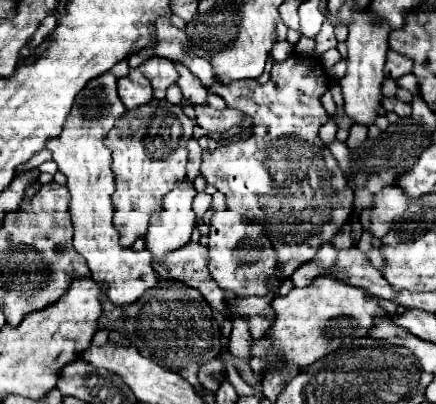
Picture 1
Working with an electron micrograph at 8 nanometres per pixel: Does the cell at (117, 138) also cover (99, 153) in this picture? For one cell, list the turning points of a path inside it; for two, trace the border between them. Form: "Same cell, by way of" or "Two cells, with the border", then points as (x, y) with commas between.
Two cells, with the border (127, 110), (125, 115), (117, 120), (115, 127), (108, 131), (106, 138), (106, 144), (110, 148), (112, 156), (111, 168), (115, 173), (115, 190)

